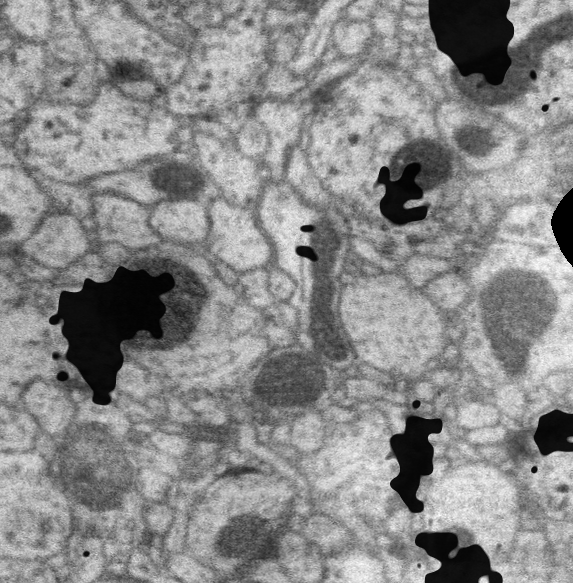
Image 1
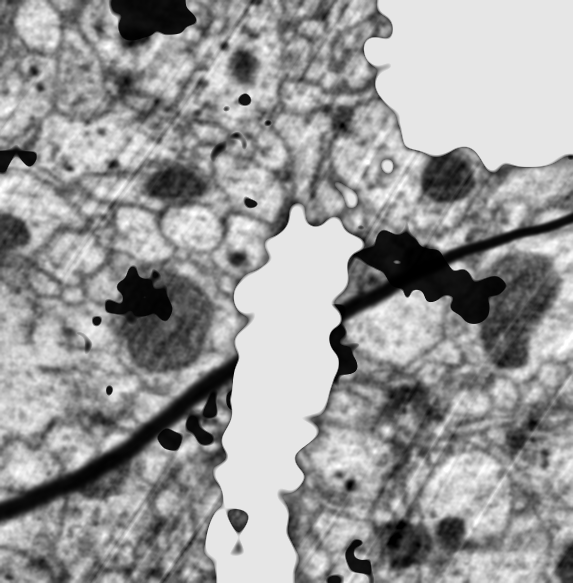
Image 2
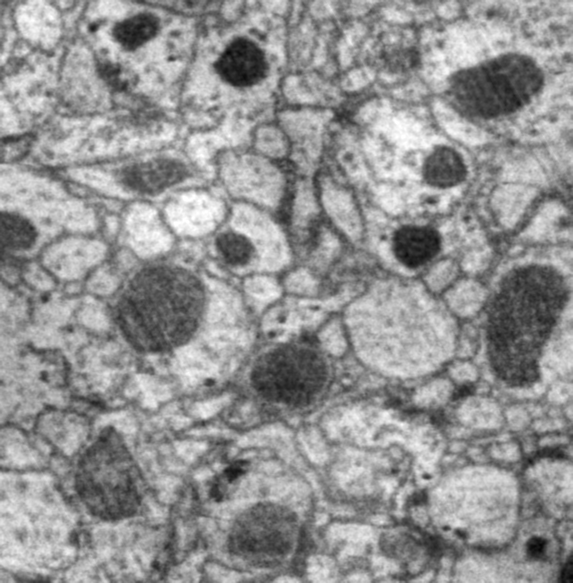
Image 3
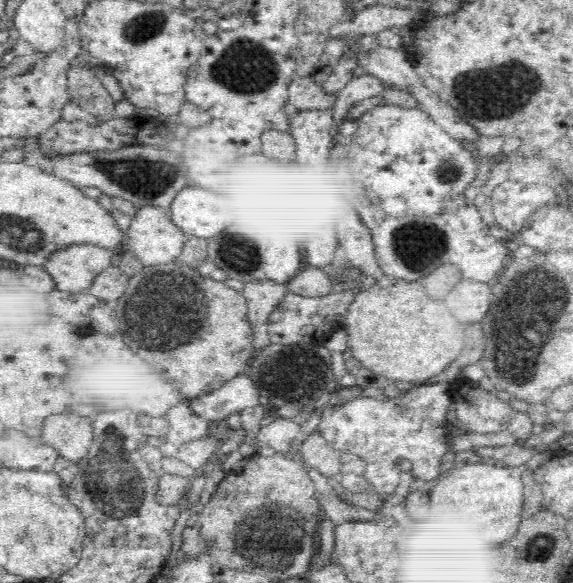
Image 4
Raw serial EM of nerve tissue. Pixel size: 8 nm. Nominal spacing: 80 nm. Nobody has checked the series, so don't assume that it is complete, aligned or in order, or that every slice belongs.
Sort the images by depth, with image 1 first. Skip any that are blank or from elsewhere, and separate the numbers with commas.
1, 2, 3, 4

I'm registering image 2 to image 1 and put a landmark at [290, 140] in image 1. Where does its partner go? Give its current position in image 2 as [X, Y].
[304, 151]

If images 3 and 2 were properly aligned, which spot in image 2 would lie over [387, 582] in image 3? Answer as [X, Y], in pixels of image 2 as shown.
[385, 578]

